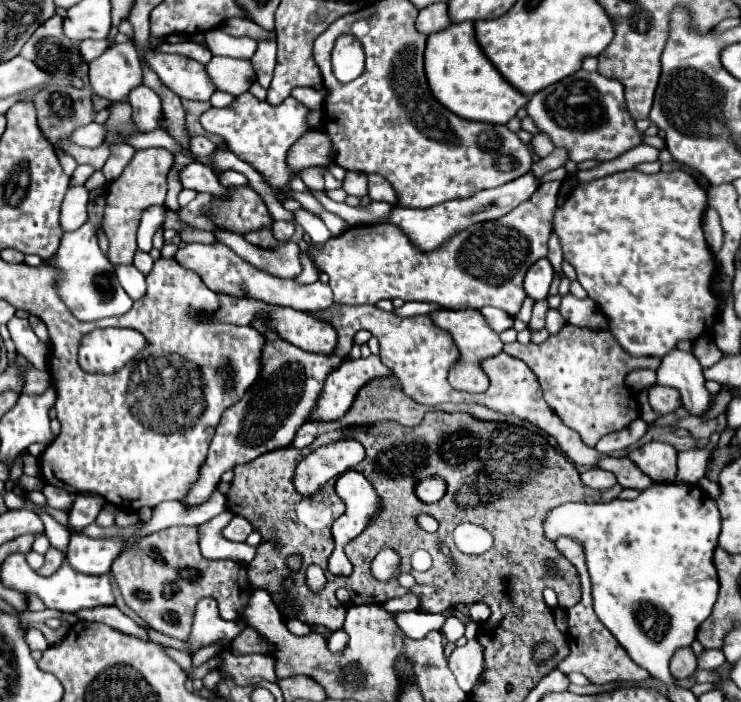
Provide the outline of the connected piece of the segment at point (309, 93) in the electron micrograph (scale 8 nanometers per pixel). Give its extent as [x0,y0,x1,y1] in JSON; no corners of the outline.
[291,87,327,111]

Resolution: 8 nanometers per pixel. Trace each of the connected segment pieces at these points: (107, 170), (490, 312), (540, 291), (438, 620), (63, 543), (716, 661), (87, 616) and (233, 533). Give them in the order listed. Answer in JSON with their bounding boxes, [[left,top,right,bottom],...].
[[103,147,135,181],[479,307,513,333],[525,259,555,301],[397,611,447,639],[34,509,70,554],[697,649,725,671],[77,607,147,639],[223,515,253,541]]

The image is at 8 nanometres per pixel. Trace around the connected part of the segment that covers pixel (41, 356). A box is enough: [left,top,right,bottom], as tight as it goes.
[7,317,47,371]

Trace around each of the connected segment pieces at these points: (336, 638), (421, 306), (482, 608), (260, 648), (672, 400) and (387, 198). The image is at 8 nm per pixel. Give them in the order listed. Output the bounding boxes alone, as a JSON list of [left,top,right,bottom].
[[327,628,348,653],[395,303,443,317],[469,603,491,623],[229,627,269,655],[649,385,681,415],[369,175,397,205]]

